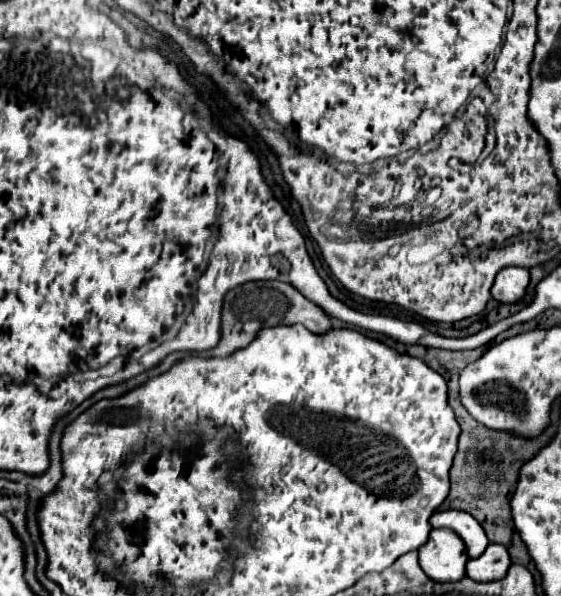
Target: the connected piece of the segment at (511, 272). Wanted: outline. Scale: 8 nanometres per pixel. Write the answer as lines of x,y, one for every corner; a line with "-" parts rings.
506,267
496,275
492,285
492,297
498,303
518,303
528,289
530,273
522,267

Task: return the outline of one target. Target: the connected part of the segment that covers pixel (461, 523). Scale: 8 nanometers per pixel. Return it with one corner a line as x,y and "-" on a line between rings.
436,511
430,517
430,525
432,527
448,527
452,531
456,531
462,541
466,543
466,551
468,555
474,559
478,555
482,555
482,551
486,551
488,547
488,537
484,533
484,529
480,527
480,523
466,511

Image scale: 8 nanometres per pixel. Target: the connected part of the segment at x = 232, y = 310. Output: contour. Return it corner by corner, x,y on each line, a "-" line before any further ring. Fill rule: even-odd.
282,281
244,283
226,295
224,309
222,309
222,339
220,339
218,347
212,351
206,351
206,353
198,353
198,355
228,357
234,351
248,347
254,341
254,337
258,335
258,331
262,331
264,327
296,325
296,323
302,323
306,329
310,329
312,333
318,333
318,335
324,335
332,329
330,317
316,303
312,303
298,289
294,289
290,283
282,283

